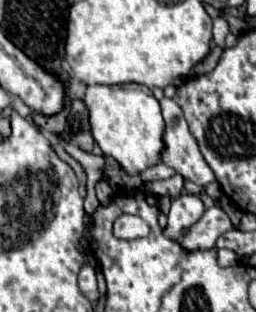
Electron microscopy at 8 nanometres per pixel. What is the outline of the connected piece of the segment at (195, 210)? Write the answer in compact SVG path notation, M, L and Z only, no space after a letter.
M183 194L177 200L171 202L171 210L167 214L167 226L163 228L163 234L171 240L177 240L181 236L181 230L191 228L201 216L205 208L203 202L193 194Z

